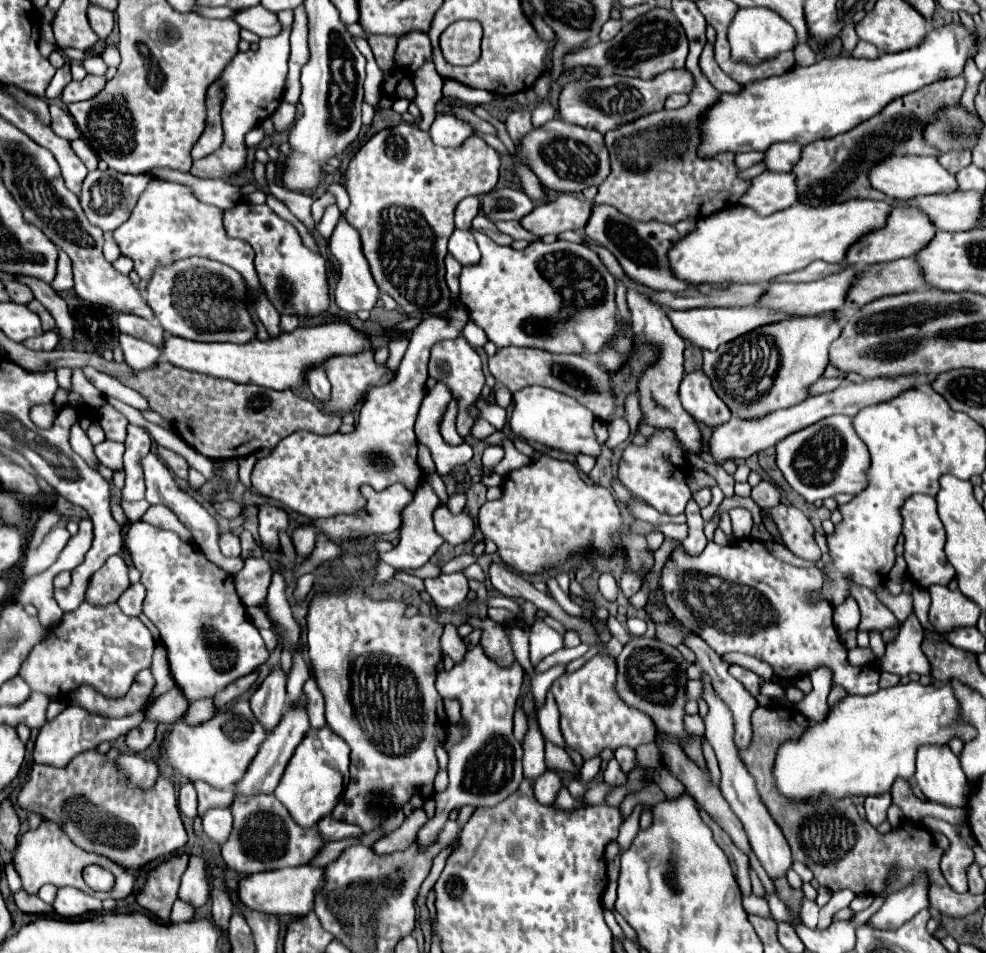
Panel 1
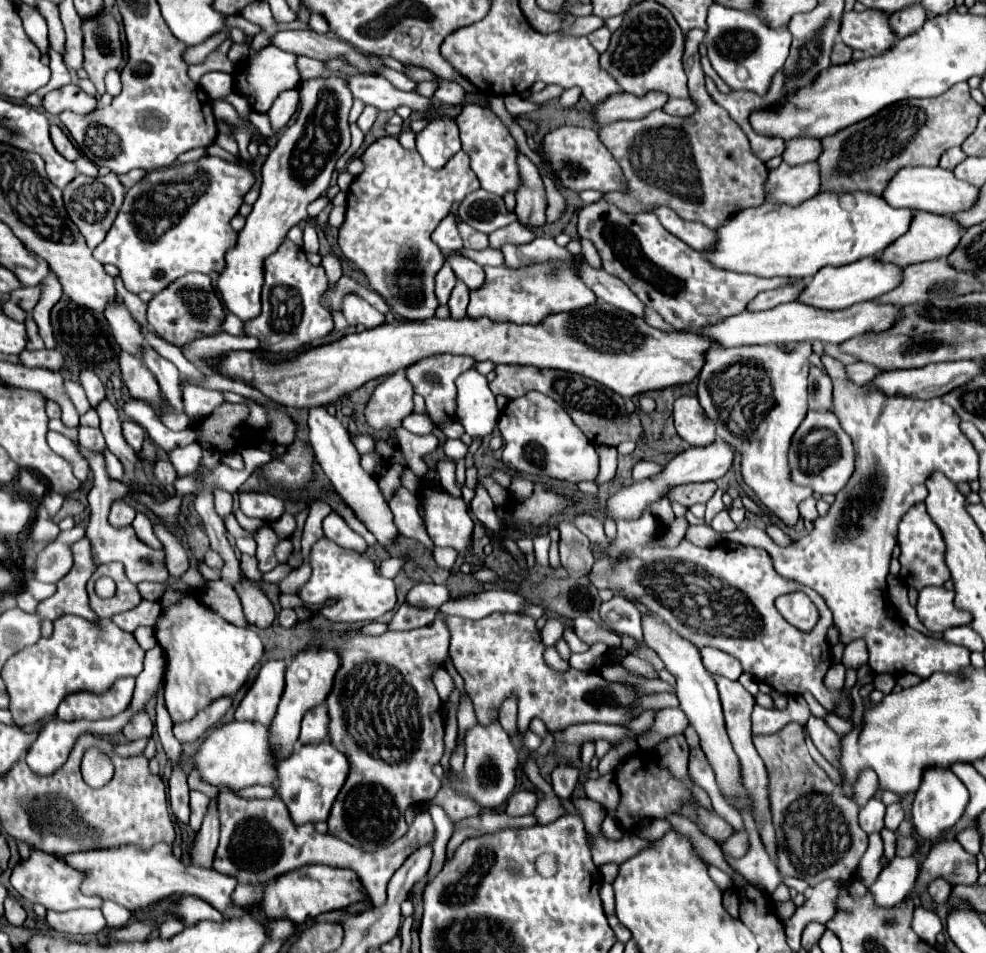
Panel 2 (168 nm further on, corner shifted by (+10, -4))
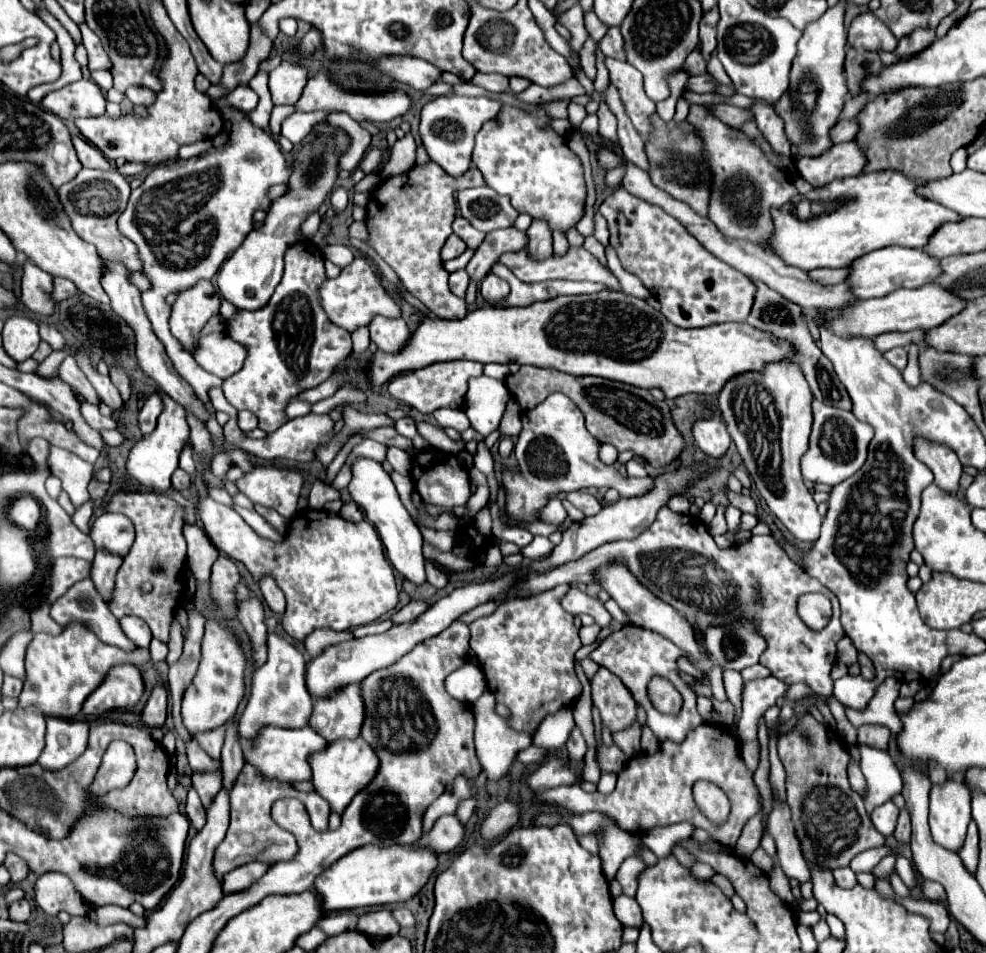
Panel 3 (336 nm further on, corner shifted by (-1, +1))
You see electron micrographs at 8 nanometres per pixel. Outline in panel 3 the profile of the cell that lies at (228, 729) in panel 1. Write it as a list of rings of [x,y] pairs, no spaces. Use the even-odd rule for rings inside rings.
[[[271,725],[271,727],[261,729],[261,733],[255,741],[241,739],[241,743],[243,743],[243,753],[245,753],[247,763],[255,765],[265,777],[281,779],[281,781],[287,781],[287,783],[311,781],[313,773],[311,773],[311,767],[309,767],[309,755],[323,751],[329,745],[309,725],[303,727],[303,729],[281,729],[281,727]]]

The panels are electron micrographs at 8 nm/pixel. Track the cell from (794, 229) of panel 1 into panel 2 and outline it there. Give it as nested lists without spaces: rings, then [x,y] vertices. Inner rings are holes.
[[[822,192],[814,198],[802,202],[800,206],[780,206],[772,202],[764,202],[756,208],[746,208],[728,218],[716,232],[718,232],[718,244],[710,248],[710,252],[702,252],[710,264],[732,270],[732,272],[744,272],[754,276],[802,276],[810,278],[824,266],[842,266],[856,262],[860,258],[872,256],[876,252],[882,252],[888,244],[892,244],[898,236],[902,236],[908,230],[908,224],[912,220],[912,210],[908,208],[892,208],[886,204],[880,196],[866,194],[866,192],[850,192],[850,194],[836,194],[836,192]],[[764,272],[814,272],[814,274],[764,274]]]

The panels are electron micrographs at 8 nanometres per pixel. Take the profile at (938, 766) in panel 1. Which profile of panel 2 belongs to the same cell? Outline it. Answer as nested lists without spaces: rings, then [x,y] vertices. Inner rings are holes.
[[[928,768],[924,772],[924,778],[916,792],[914,808],[912,808],[912,822],[916,826],[918,836],[922,836],[924,840],[936,840],[942,830],[948,830],[958,822],[966,802],[968,802],[966,786],[948,768]]]

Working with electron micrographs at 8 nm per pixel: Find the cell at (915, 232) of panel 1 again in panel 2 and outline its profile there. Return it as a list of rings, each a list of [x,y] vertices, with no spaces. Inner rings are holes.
[[[916,210],[914,212],[914,222],[910,222],[908,232],[900,240],[894,240],[894,244],[890,244],[890,248],[886,248],[886,252],[880,252],[876,256],[878,256],[878,260],[902,260],[900,264],[904,268],[908,264],[916,264],[916,262],[926,262],[926,260],[948,256],[954,250],[954,246],[958,244],[960,236],[962,236],[962,230],[960,230],[960,226],[954,220],[950,220],[946,216],[938,216],[938,214]]]

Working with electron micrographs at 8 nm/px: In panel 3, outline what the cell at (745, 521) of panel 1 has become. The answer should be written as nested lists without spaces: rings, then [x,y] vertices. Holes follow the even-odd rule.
[[[727,507],[725,509],[725,521],[727,521],[727,527],[729,531],[735,531],[739,527],[739,519],[741,519],[741,511],[737,507]]]

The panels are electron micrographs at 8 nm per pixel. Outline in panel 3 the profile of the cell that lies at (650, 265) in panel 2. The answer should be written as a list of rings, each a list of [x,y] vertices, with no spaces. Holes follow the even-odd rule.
[[[617,187],[599,207],[609,223],[611,245],[623,267],[637,275],[649,293],[661,303],[661,313],[677,327],[695,329],[729,321],[745,321],[755,285],[741,271],[725,265],[711,255],[689,231],[661,207],[637,199]]]

